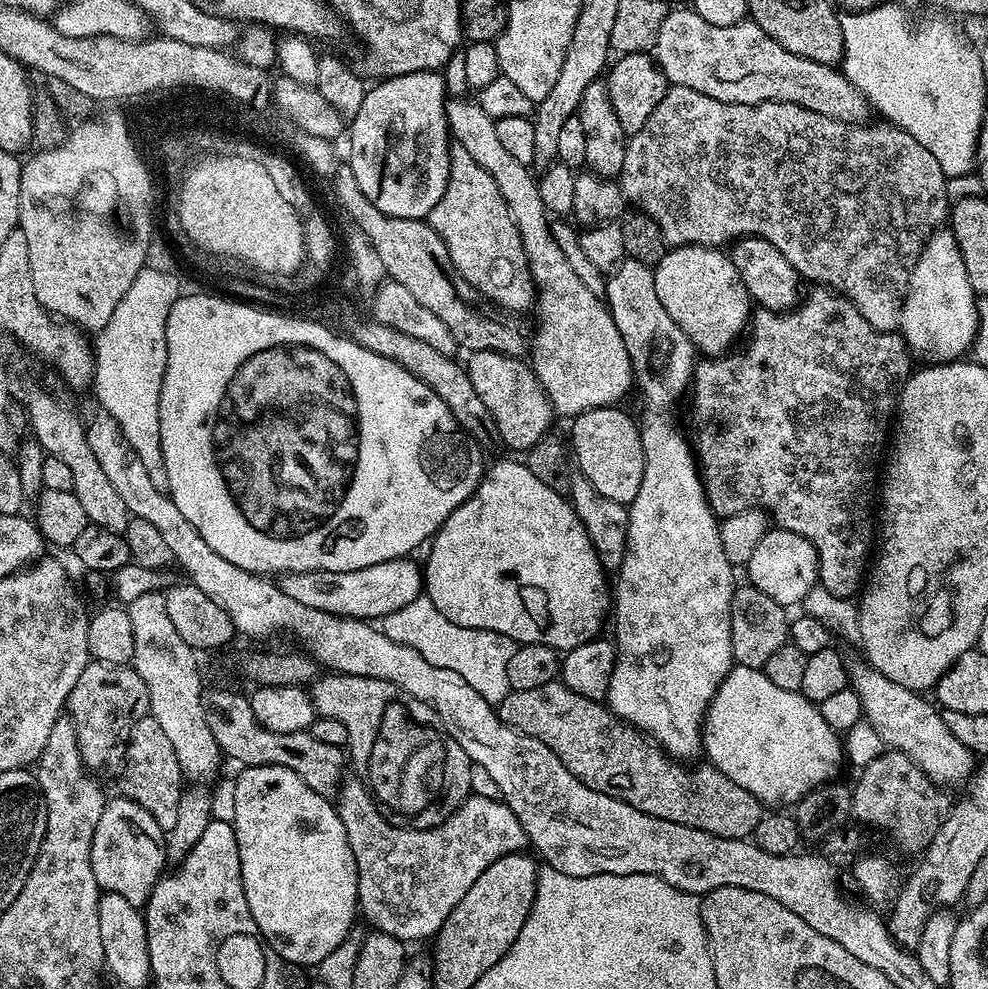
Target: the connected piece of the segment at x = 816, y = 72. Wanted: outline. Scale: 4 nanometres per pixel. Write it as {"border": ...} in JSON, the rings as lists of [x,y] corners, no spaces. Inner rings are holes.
{"border":[[[673,7],[662,22],[662,30],[658,30],[654,59],[669,85],[698,90],[698,94],[718,98],[718,102],[790,102],[847,124],[869,119],[868,99],[845,78],[843,71],[782,50],[766,30],[751,22],[710,26],[710,22],[693,12],[691,7]]]}

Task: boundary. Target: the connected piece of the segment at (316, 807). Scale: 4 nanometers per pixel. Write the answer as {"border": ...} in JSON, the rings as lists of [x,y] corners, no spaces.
{"border":[[[254,766],[253,768],[241,767],[239,771],[240,776],[235,777],[234,818],[231,826],[238,838],[238,850],[242,862],[242,886],[246,894],[246,902],[250,906],[250,914],[254,914],[254,922],[258,922],[261,936],[282,958],[301,966],[320,964],[322,958],[326,958],[326,954],[334,950],[334,946],[338,946],[348,937],[358,920],[358,870],[354,862],[354,854],[350,850],[350,842],[346,838],[346,826],[342,826],[337,805],[329,797],[310,790],[310,786],[306,786],[306,782],[302,782],[302,778],[294,774],[294,770],[286,766]]]}

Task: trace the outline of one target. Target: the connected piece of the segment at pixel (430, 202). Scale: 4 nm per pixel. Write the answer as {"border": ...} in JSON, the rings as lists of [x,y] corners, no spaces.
{"border":[[[439,71],[411,72],[405,76],[389,76],[376,83],[380,84],[368,88],[358,114],[351,117],[350,131],[346,136],[347,167],[352,169],[362,194],[366,194],[366,198],[370,198],[382,214],[390,218],[424,220],[434,206],[438,206],[438,198],[442,198],[448,181],[450,133],[444,113],[446,93],[443,75]]]}

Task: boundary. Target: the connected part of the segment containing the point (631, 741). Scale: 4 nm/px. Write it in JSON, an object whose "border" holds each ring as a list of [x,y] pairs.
{"border":[[[563,682],[534,690],[509,691],[498,706],[498,715],[502,723],[550,746],[566,770],[586,786],[610,794],[634,806],[634,810],[731,840],[747,840],[756,831],[762,805],[750,790],[742,790],[738,782],[730,782],[726,774],[711,766],[688,768],[692,766],[669,756],[601,701],[582,698],[582,694],[574,694]]]}

